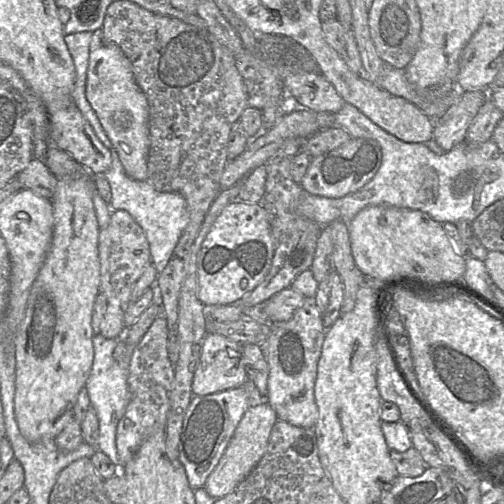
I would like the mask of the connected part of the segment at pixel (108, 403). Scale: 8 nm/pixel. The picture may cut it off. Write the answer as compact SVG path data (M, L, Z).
M100 333L93 335L94 357L85 389L99 421L97 449L106 454L112 463L120 469L116 447L116 431L118 422L123 417L129 403L129 391L127 386L128 368L122 368L113 358L113 351L118 341L119 339L105 338Z

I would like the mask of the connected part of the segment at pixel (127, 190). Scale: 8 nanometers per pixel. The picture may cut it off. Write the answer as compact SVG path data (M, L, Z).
M110 150L112 163L103 174L110 184L112 210L125 210L138 223L149 244L152 264L158 274L166 267L172 252L189 222L189 211L184 197L175 192L159 192L147 181L130 178L119 159L116 150Z

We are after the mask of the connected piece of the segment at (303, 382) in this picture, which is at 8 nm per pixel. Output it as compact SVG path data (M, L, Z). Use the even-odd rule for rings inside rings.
M306 299L306 303L297 309L293 317L285 322L272 323L266 331L266 339L260 344L269 366L267 385L267 402L275 410L278 419L284 420L294 426L312 428L318 419L318 408L315 402L314 387L317 377L317 366L326 334L314 299Z

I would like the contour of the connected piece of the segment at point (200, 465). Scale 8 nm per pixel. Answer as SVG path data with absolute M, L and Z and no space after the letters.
M247 381L244 385L237 388L205 396L193 396L191 399L183 419L179 441L178 460L184 467L189 485L193 490L204 487L207 478L217 466L222 455L224 454L237 425L239 424L246 410L250 407L250 395L248 391L248 386L250 386L250 383L250 381Z

